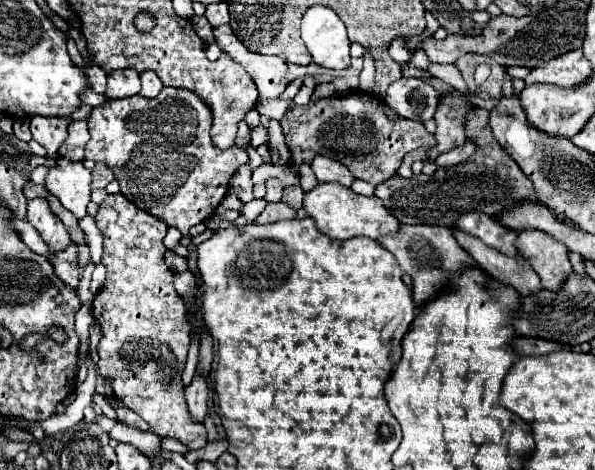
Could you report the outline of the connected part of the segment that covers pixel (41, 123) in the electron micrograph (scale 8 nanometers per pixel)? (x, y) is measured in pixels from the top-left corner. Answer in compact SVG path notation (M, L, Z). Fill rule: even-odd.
M32 117L30 131L32 137L48 151L48 157L56 157L60 145L66 141L66 127L64 119L48 119L48 117Z

